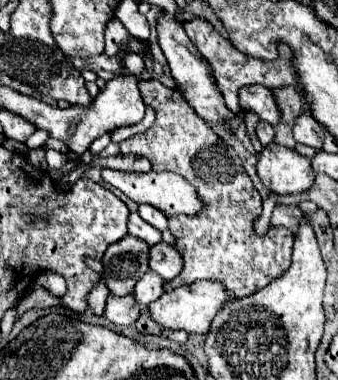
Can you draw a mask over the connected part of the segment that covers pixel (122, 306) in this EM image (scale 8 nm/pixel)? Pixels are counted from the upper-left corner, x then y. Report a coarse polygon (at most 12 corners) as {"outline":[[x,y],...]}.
{"outline":[[133,295],[109,297],[105,317],[129,327],[139,317]]}

